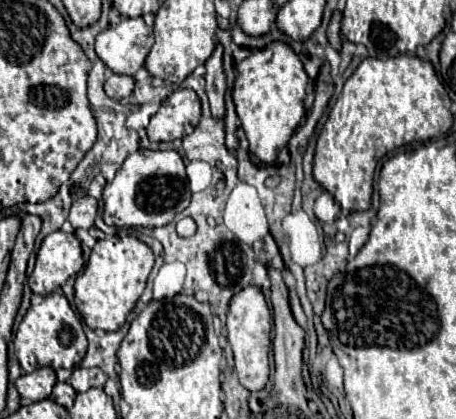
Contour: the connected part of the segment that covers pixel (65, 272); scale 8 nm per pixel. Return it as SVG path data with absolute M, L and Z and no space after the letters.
M53 231L39 247L37 263L29 277L29 287L33 293L49 295L57 291L71 275L79 273L83 263L83 251L77 237L73 233Z

